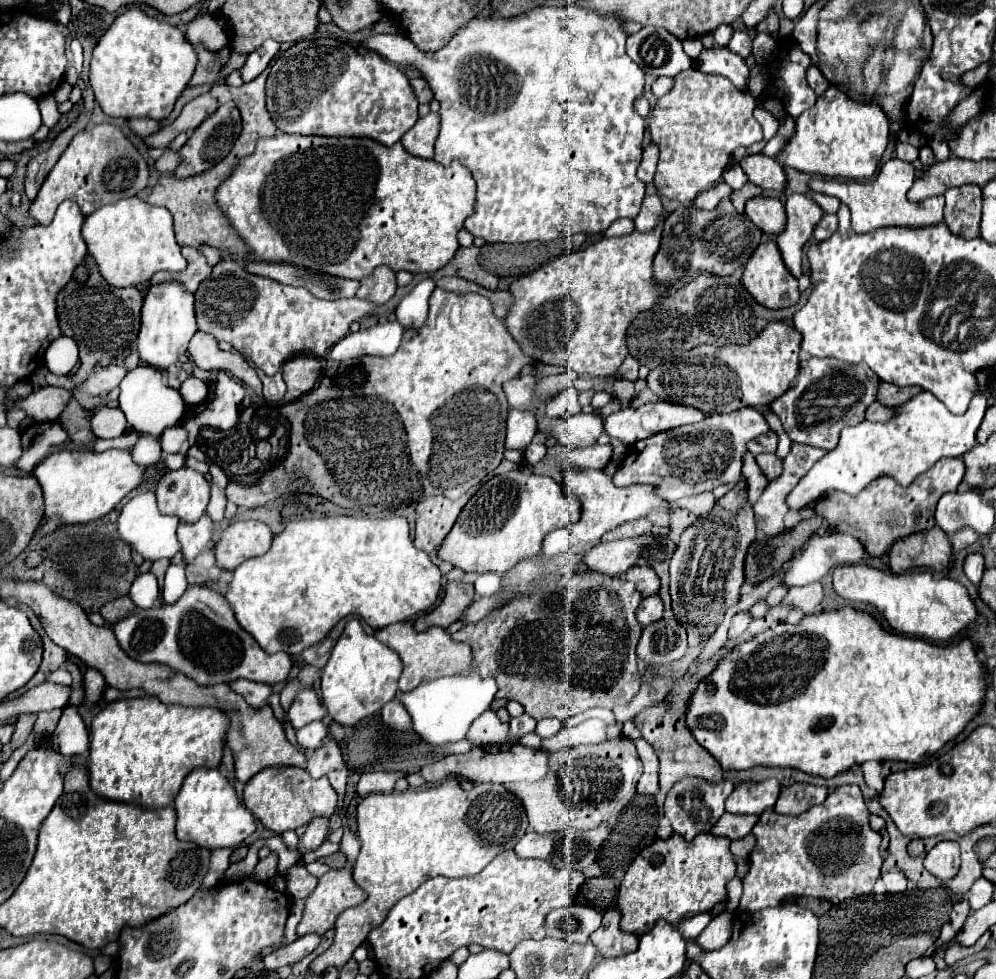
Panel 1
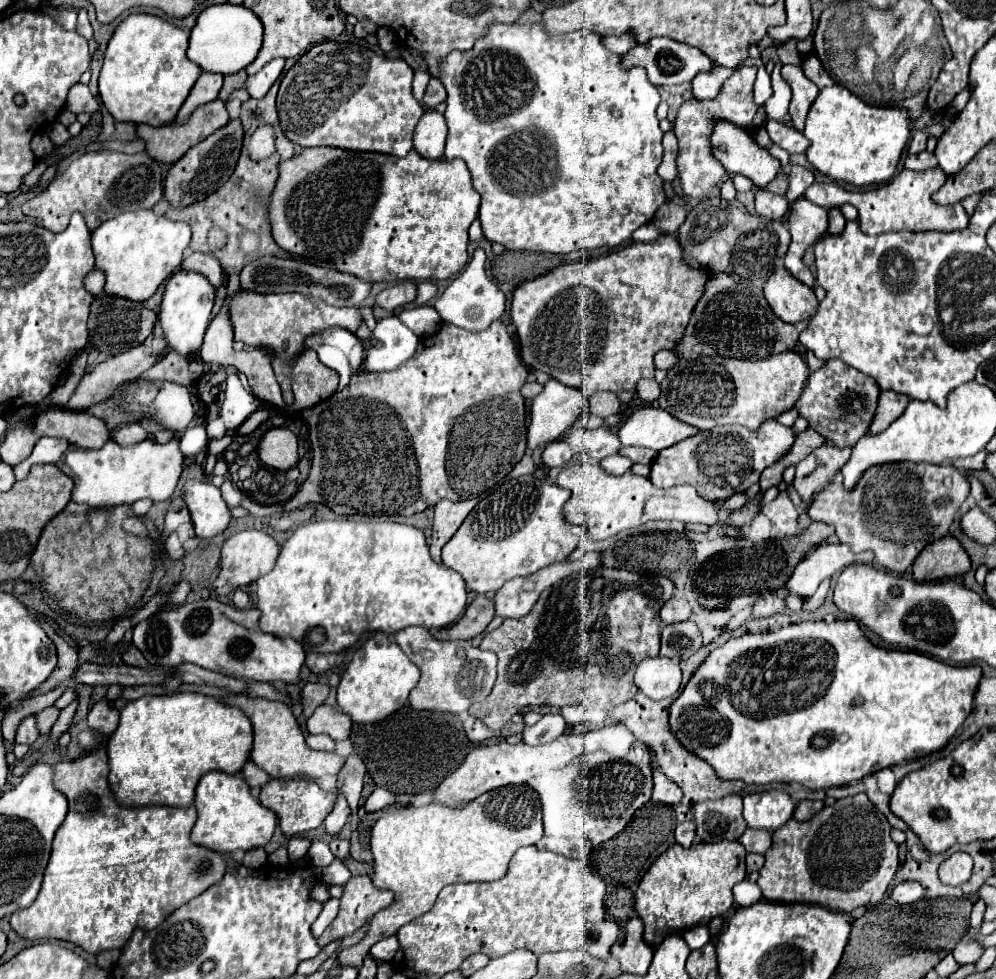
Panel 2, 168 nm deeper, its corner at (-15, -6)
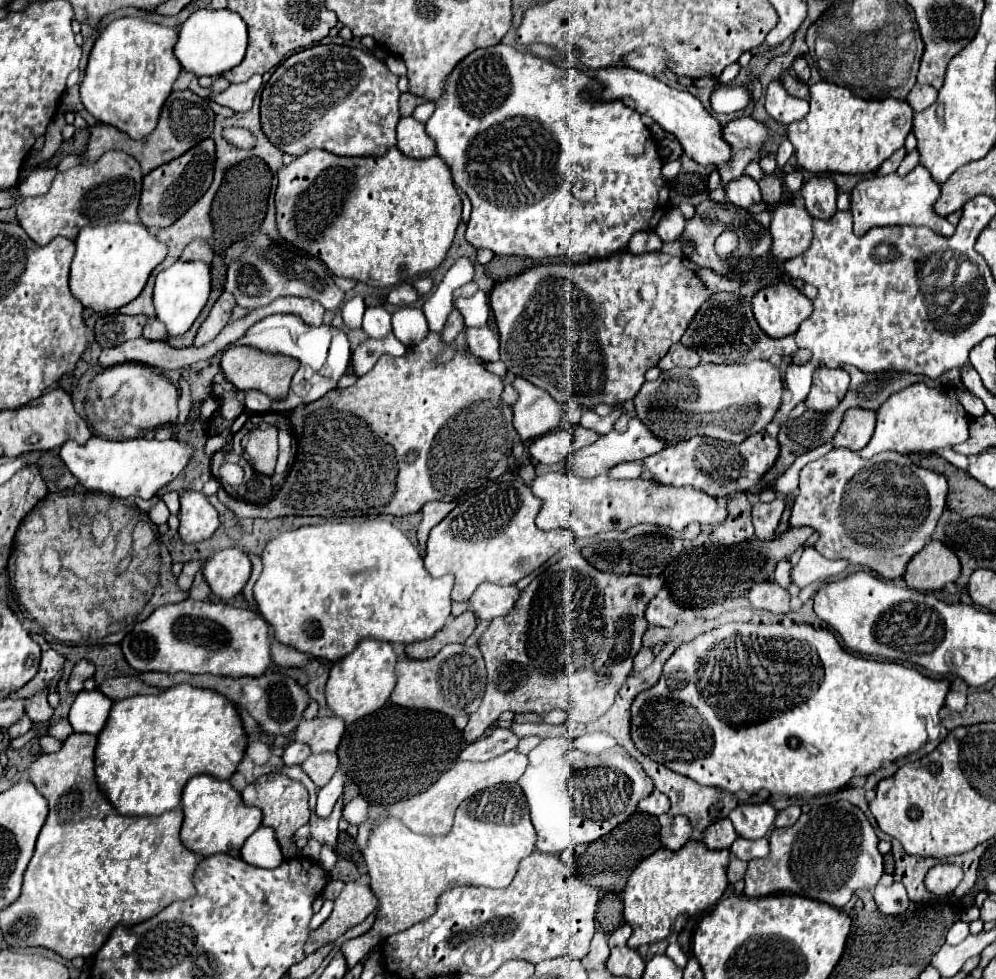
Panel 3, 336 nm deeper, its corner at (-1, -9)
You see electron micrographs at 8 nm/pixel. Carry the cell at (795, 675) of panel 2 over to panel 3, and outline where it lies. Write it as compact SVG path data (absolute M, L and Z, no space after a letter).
M732 622L732 624L724 624L712 632L706 632L702 636L698 636L694 642L682 644L664 664L660 682L638 694L638 698L632 704L632 740L636 744L636 748L668 766L670 770L684 774L692 780L696 780L698 784L704 786L714 786L714 788L722 788L726 792L748 792L748 794L756 794L760 790L768 790L770 794L784 794L784 796L800 796L800 794L820 794L820 792L828 792L828 790L838 790L842 786L846 786L850 782L850 778L854 776L868 776L874 770L878 770L884 762L894 762L900 756L908 756L912 752L916 752L922 744L928 742L928 732L926 732L926 722L932 720L940 720L940 710L944 706L946 694L950 692L950 680L932 680L924 674L920 674L914 668L906 668L906 666L898 666L892 662L876 662L876 660L864 660L864 658L856 658L852 654L848 654L840 642L836 640L836 636L828 630L828 628L816 628L810 624L752 624L752 622Z

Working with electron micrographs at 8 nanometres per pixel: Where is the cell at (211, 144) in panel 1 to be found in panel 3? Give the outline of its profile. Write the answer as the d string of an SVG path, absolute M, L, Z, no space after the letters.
M202 140L202 144L190 148L180 158L152 170L144 176L142 198L140 198L140 222L148 228L164 228L176 222L212 184L216 164L216 146L214 140Z

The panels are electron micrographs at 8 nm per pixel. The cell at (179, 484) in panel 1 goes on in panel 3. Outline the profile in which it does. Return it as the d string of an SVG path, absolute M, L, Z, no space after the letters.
M182 490L180 492L180 538L188 544L210 538L220 526L216 508L208 502L202 492Z

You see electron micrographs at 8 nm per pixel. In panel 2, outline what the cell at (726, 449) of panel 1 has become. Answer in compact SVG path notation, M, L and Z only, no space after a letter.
M768 421L760 425L758 431L748 431L746 427L736 425L714 427L660 451L652 463L650 481L656 487L664 489L688 483L694 485L700 495L704 495L704 499L724 501L758 483L762 471L776 463L780 457L784 457L790 451L792 443L792 429L780 425L778 421Z

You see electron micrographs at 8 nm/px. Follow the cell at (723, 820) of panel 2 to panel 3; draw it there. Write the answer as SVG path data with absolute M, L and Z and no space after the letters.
M720 818L720 820L710 822L710 826L700 836L700 840L708 848L714 848L714 850L730 848L736 838L738 838L738 834L736 834L736 830L734 830L734 826L732 826L732 822L728 818Z

